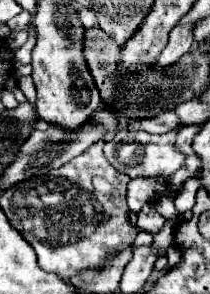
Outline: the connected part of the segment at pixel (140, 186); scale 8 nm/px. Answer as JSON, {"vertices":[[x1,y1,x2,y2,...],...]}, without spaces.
{"vertices":[[131,179,127,187,127,203,131,211,139,211,143,203,155,201,157,197,171,193,171,185,165,181,155,181,155,179]]}

